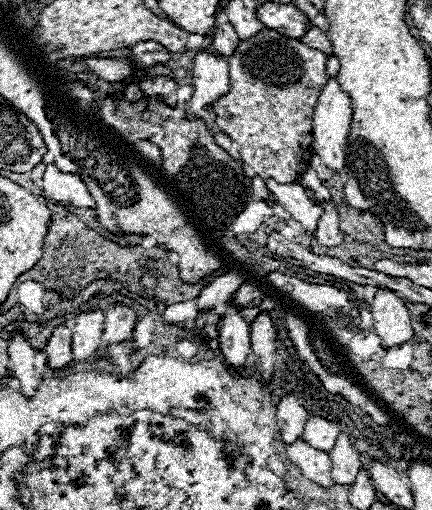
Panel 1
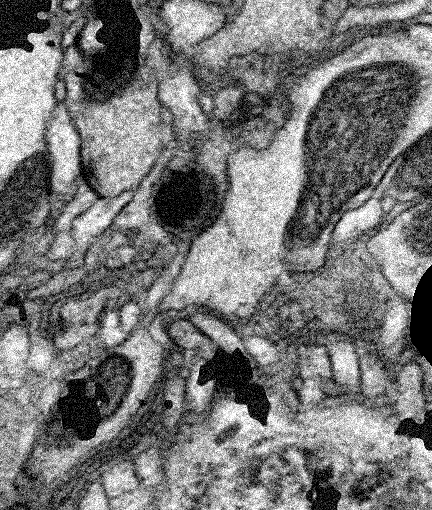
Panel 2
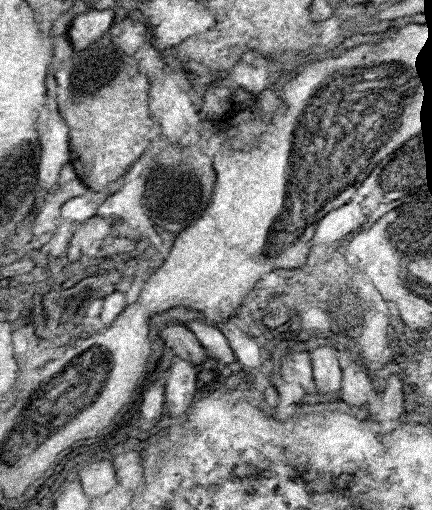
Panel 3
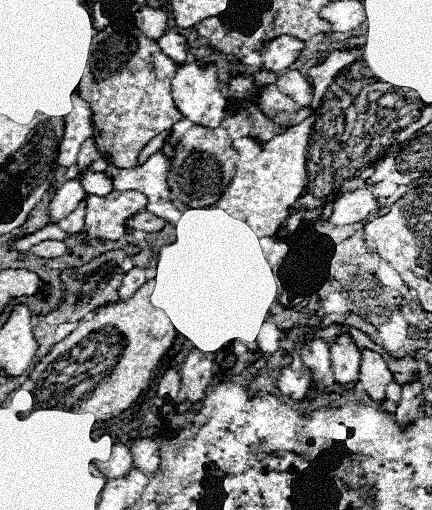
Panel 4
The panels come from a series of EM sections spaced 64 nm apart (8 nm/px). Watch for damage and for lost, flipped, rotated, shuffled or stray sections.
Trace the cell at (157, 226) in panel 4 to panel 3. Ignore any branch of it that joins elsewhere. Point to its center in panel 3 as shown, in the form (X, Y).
(111, 246)

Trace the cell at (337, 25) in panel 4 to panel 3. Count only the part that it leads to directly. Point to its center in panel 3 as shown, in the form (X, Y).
(329, 28)

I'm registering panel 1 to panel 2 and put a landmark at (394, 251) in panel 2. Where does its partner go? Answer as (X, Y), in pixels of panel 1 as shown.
(31, 232)

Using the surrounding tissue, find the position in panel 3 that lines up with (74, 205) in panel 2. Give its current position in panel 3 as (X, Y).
(59, 193)

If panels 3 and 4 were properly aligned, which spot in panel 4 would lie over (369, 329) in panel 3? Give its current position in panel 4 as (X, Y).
(387, 309)

